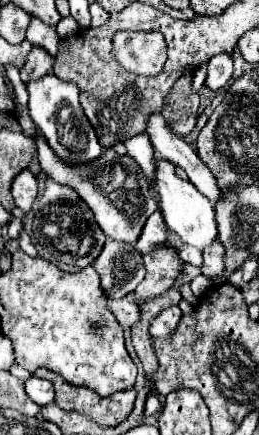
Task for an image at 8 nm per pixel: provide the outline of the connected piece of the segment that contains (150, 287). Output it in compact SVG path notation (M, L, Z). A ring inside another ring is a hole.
M169 247L155 249L153 253L143 255L143 261L147 275L135 289L135 303L143 303L147 297L165 293L173 285L175 277L181 273L183 267L179 255Z

